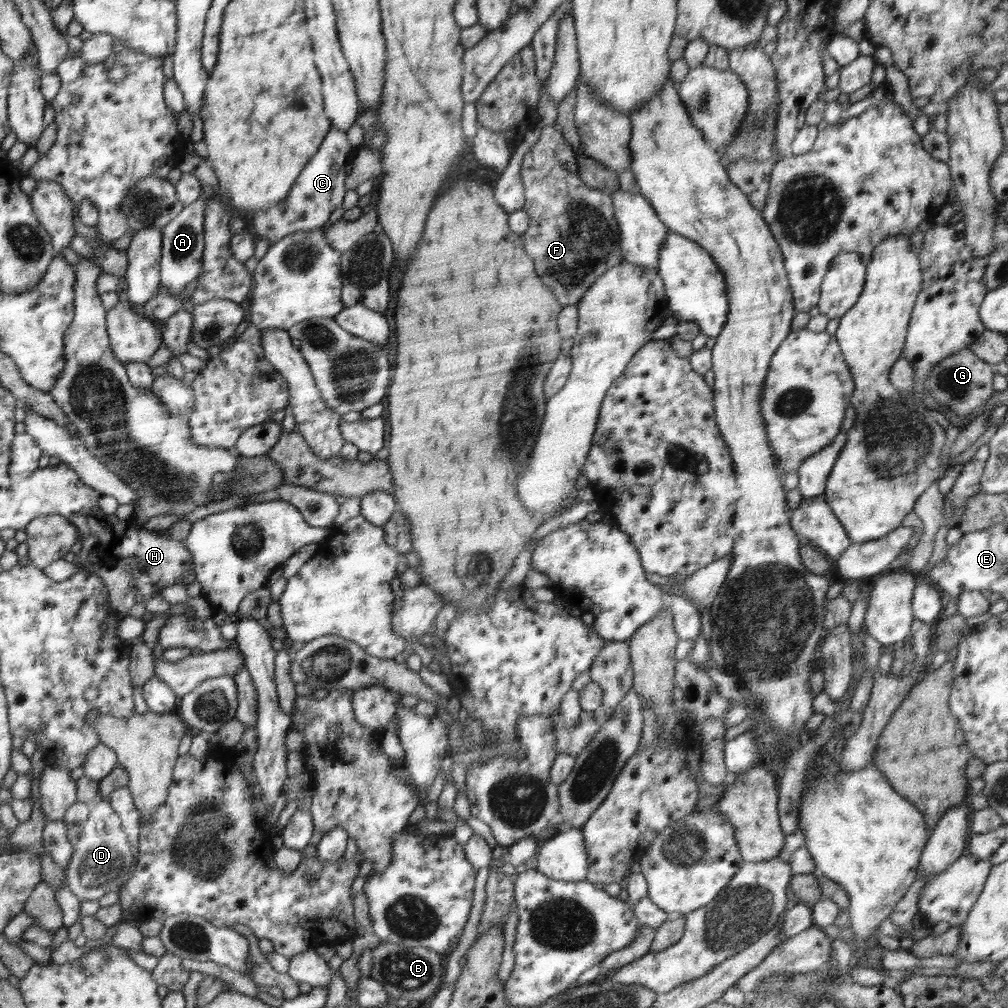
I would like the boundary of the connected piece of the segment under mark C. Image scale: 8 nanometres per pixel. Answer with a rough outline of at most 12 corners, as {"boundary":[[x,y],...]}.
{"boundary":[[330,130],[287,197],[253,212],[256,236],[272,246],[327,226],[347,190],[354,154]]}

